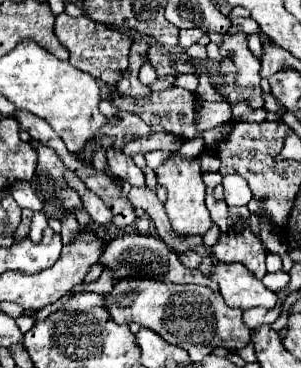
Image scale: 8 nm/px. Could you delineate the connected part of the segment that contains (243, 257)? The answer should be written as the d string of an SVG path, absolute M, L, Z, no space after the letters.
M247 206L229 210L229 232L219 236L219 242L213 246L213 254L219 262L243 264L257 280L263 280L267 274L265 250L249 230Z

